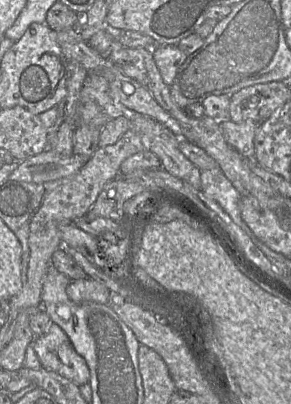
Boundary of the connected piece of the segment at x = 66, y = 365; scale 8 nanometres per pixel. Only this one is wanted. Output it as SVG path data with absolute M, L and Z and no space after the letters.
M52 323L47 334L35 338L33 349L43 369L55 372L78 386L89 383L91 375L85 359L76 352L69 337L57 324Z

